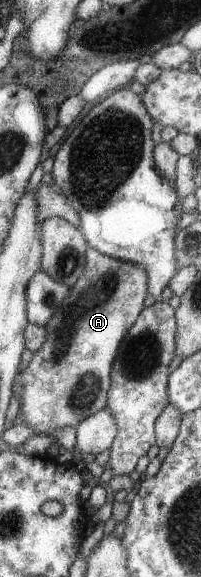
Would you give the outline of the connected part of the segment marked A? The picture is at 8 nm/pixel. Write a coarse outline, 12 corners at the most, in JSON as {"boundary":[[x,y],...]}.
{"boundary":[[88,244],[21,373],[48,436],[105,407],[146,272]]}

